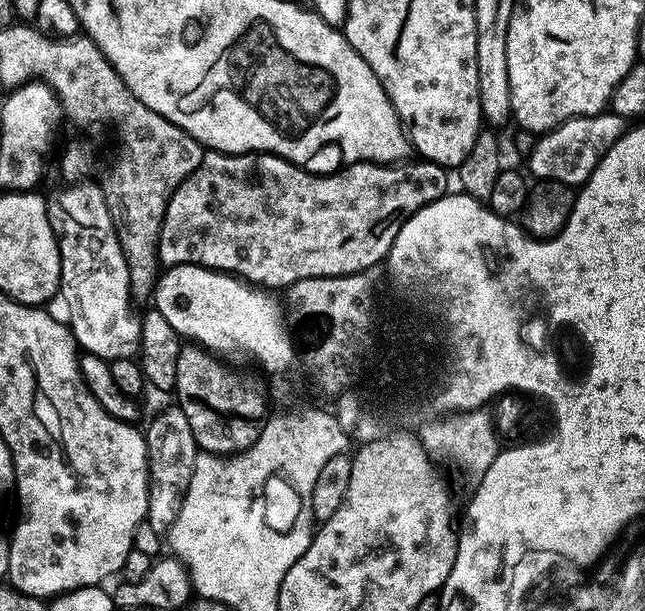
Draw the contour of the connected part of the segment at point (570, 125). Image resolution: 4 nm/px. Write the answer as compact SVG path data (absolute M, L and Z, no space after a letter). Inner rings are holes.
M605 110L598 116L575 116L537 139L533 152L526 158L527 171L532 171L540 182L556 181L569 186L584 184L606 150L610 150L610 146L614 146L614 142L618 142L625 131L625 117L617 116L611 110Z

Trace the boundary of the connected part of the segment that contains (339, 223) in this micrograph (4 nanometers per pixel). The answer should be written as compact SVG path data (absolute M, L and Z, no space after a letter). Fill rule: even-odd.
M205 151L202 162L196 171L189 174L182 183L174 190L170 202L166 206L166 214L160 231L160 262L161 265L171 266L173 264L197 264L203 268L211 268L218 272L235 274L243 278L253 286L259 286L264 290L287 290L291 284L299 280L309 280L318 276L354 276L367 273L367 268L372 268L376 263L387 257L394 238L398 238L398 230L407 220L422 206L434 202L438 198L449 195L448 188L449 169L440 164L431 164L429 160L421 159L420 164L413 162L401 162L398 164L366 164L363 162L352 162L341 172L332 172L329 176L315 176L307 172L307 167L292 164L280 156L271 156L269 152L242 152L233 154L230 152Z

